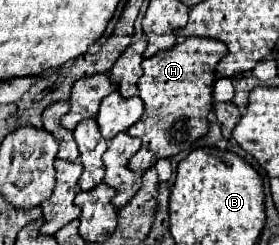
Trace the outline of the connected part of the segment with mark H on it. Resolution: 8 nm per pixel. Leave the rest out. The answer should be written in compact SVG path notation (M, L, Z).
M187 37L169 51L161 51L143 59L143 77L139 79L139 97L145 103L145 113L127 131L133 137L141 137L143 145L137 155L129 159L129 169L143 173L159 159L173 157L179 151L189 149L209 129L207 115L213 105L215 67L227 55L227 45L217 39Z

